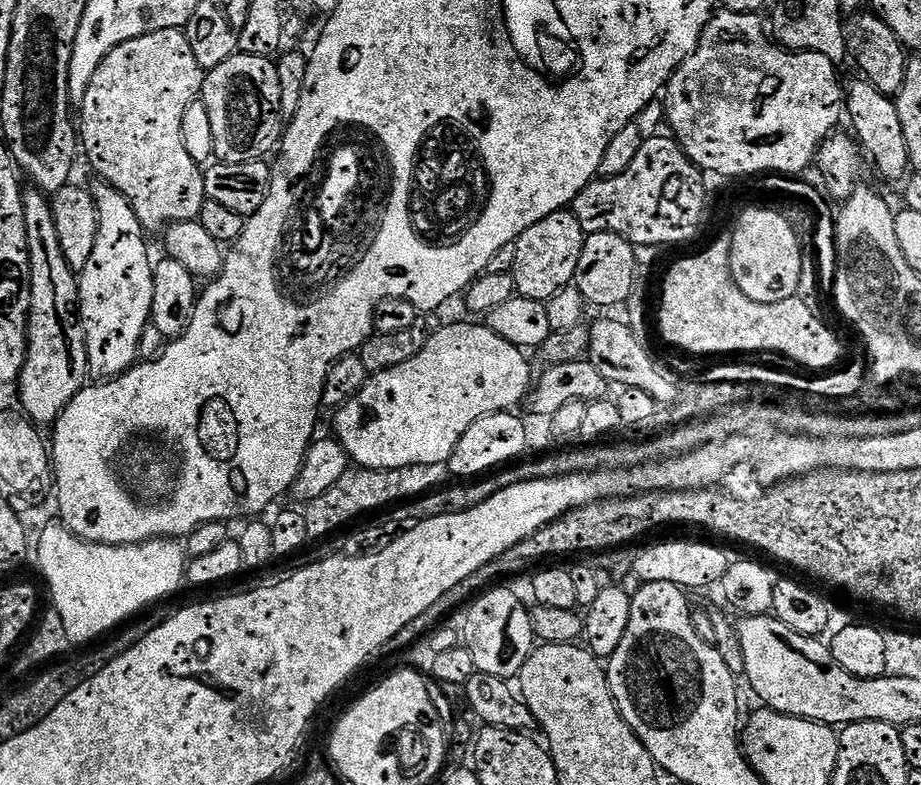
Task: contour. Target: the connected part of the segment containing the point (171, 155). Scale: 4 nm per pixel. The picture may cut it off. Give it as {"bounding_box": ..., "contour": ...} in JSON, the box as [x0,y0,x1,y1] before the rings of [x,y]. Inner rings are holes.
{"bounding_box":[78,28,206,234],"contour":[[[175,28],[174,30],[158,30],[154,34],[146,34],[142,38],[130,38],[130,42],[122,42],[94,70],[94,78],[86,90],[86,98],[78,108],[78,140],[82,145],[82,152],[88,155],[88,160],[92,163],[92,168],[97,172],[99,179],[103,183],[109,184],[114,190],[118,190],[128,199],[138,222],[144,227],[145,233],[152,234],[159,230],[168,228],[169,225],[182,223],[184,221],[195,221],[200,215],[202,206],[206,199],[204,195],[204,172],[196,165],[196,160],[192,157],[192,152],[188,149],[188,144],[184,141],[184,115],[188,112],[188,107],[192,103],[197,103],[198,97],[204,90],[205,69],[198,66],[198,58],[194,58],[194,50],[190,50],[187,31]]]}

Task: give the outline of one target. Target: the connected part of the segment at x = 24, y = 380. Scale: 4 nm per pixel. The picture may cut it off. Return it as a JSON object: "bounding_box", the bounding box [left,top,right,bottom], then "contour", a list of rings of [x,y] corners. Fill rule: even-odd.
{"bounding_box":[18,186,89,425],"contour":[[[32,186],[23,193],[24,221],[28,239],[28,257],[32,271],[32,309],[28,315],[28,357],[18,381],[23,415],[37,425],[55,425],[66,406],[89,383],[88,351],[84,341],[84,328],[78,311],[78,276],[66,262],[58,242],[58,226],[54,226],[52,201],[39,188]]]}

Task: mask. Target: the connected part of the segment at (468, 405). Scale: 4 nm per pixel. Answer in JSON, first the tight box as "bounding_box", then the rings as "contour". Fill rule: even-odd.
{"bounding_box":[334,323,534,470],"contour":[[[483,323],[480,324],[448,324],[445,328],[438,329],[437,332],[433,331],[429,335],[426,346],[422,346],[422,350],[418,350],[418,354],[414,354],[414,358],[410,358],[410,362],[402,362],[402,366],[394,366],[390,370],[375,373],[365,382],[362,390],[358,390],[358,394],[354,394],[354,398],[350,398],[342,407],[335,409],[336,432],[334,432],[334,436],[348,451],[348,459],[353,465],[361,468],[390,468],[393,470],[409,470],[408,468],[416,468],[419,464],[447,465],[448,459],[454,454],[454,446],[458,446],[458,438],[462,438],[462,434],[466,434],[466,430],[470,430],[470,426],[474,426],[474,422],[478,422],[478,418],[486,418],[486,414],[495,412],[507,412],[515,409],[517,407],[515,404],[523,405],[525,403],[534,384],[532,368],[528,365],[527,358],[524,357],[527,355],[510,342],[506,342],[506,338],[494,334],[492,328]]]}

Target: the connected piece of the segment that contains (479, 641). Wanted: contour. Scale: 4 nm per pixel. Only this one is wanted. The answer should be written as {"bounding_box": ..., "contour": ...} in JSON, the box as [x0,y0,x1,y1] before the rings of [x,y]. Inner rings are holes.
{"bounding_box":[462,587,537,681],"contour":[[[493,587],[477,595],[467,605],[463,613],[465,616],[462,644],[470,652],[475,671],[490,674],[499,680],[511,681],[519,677],[522,666],[534,650],[537,638],[532,629],[529,605],[524,605],[510,589],[500,587]]]}

